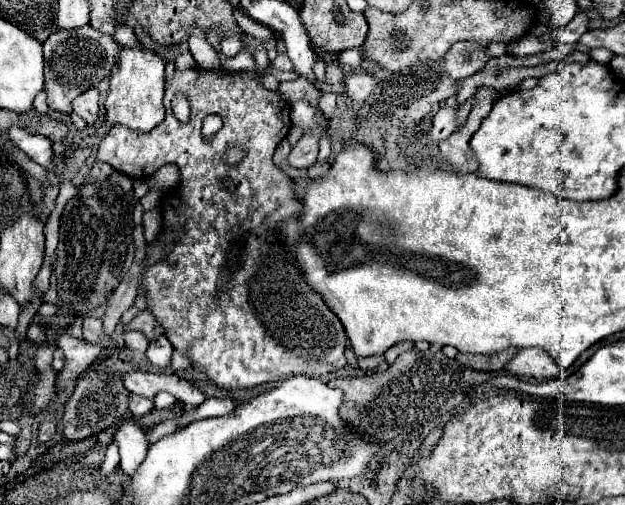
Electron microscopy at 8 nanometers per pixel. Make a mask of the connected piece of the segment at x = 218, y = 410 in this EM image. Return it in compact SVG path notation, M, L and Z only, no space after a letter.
M206 398L202 406L198 406L194 412L186 412L180 418L176 418L182 426L188 426L196 420L202 418L210 418L210 416L226 416L228 412L232 412L236 408L238 400L234 398Z

